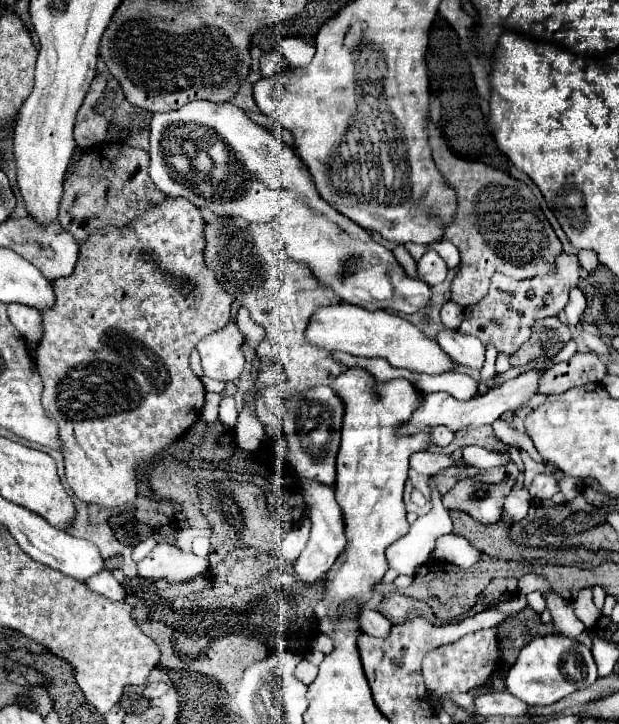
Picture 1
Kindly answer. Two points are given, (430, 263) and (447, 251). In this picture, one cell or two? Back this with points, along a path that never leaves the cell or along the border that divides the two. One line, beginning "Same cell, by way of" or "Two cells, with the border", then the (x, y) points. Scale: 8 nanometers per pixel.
Two cells, with the border (429, 247), (434, 248), (436, 254), (439, 254), (439, 257), (441, 257), (441, 259), (445, 261), (447, 267), (449, 268)

